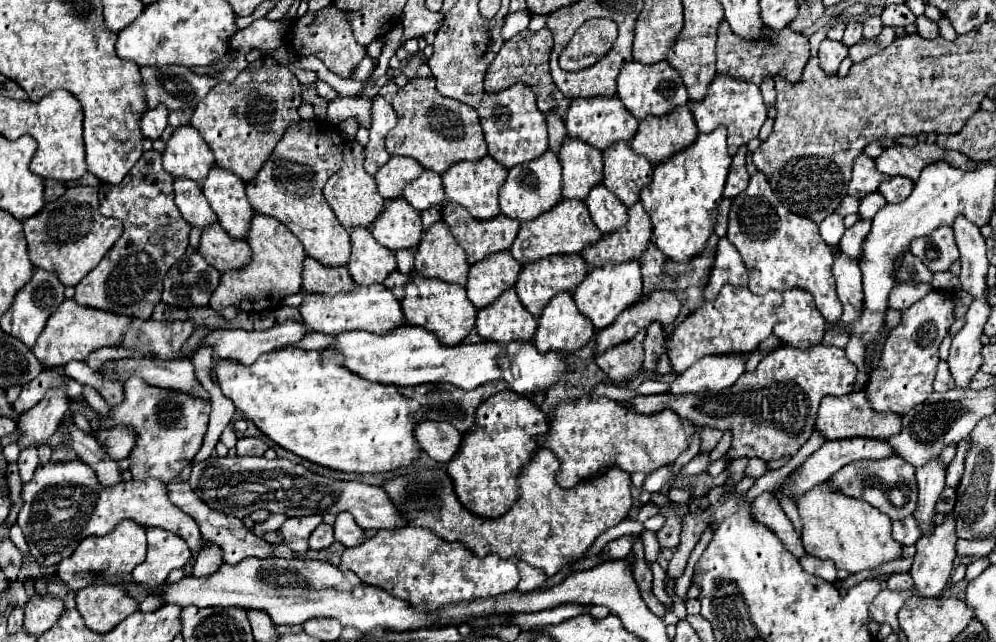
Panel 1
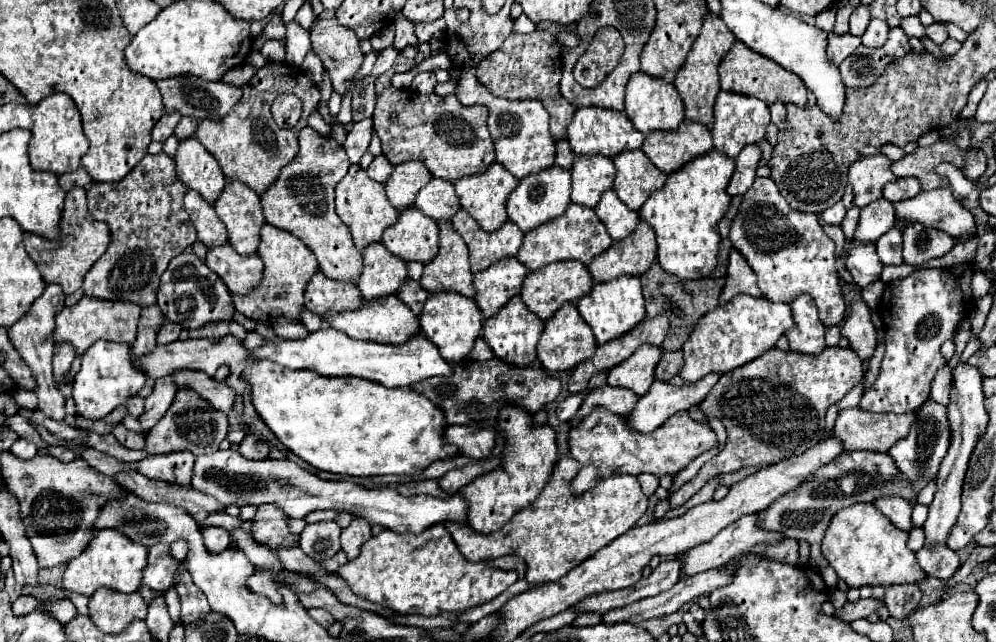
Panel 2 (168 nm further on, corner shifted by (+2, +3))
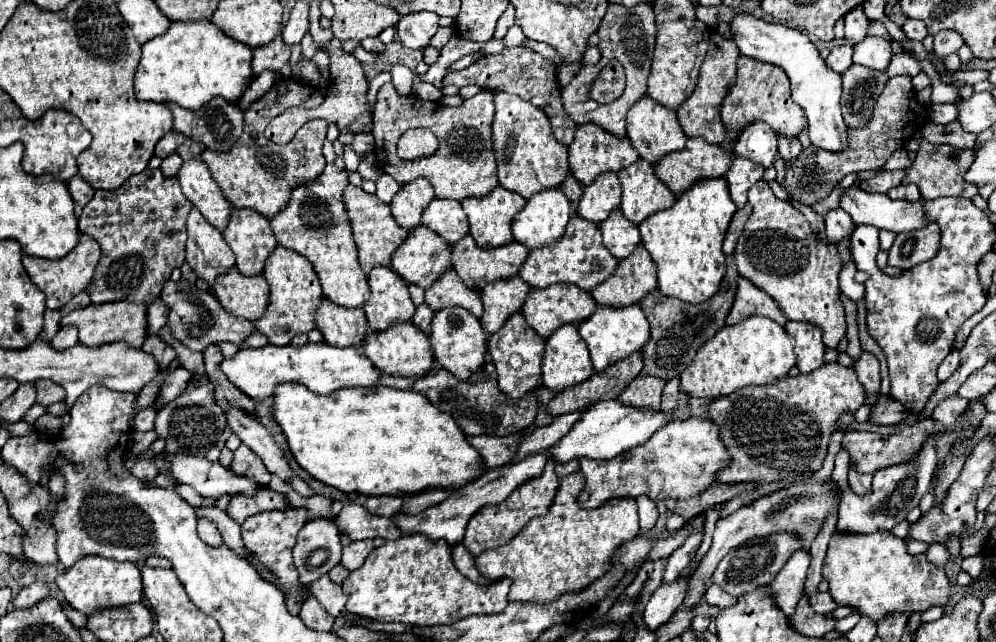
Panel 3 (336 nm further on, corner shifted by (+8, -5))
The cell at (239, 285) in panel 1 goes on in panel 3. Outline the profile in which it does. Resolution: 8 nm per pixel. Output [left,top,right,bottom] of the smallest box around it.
[252,245,324,345]

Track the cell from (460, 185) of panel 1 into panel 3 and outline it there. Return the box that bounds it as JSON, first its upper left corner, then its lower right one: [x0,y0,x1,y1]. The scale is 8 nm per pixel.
[462,185,526,249]

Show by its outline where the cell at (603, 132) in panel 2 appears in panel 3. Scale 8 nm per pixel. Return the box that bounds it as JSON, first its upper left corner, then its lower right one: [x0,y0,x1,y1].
[568,123,640,185]

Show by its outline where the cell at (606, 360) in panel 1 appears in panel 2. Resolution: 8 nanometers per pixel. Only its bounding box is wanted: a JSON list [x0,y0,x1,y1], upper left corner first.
[608,345,662,397]

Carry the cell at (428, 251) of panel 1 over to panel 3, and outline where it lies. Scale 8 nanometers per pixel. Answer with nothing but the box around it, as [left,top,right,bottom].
[426,267,482,317]

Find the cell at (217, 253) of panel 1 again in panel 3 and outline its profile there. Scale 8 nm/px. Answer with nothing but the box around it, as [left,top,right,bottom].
[212,267,268,319]

